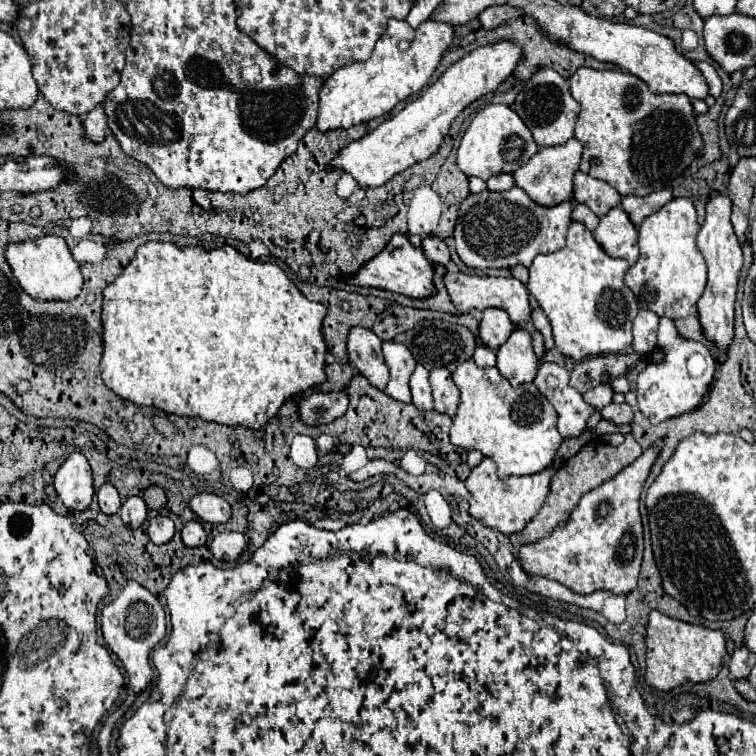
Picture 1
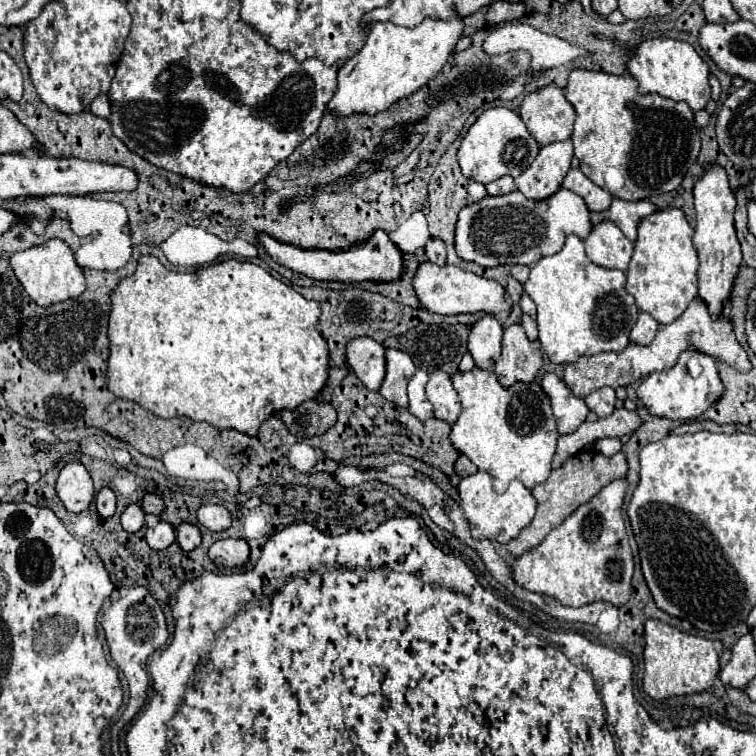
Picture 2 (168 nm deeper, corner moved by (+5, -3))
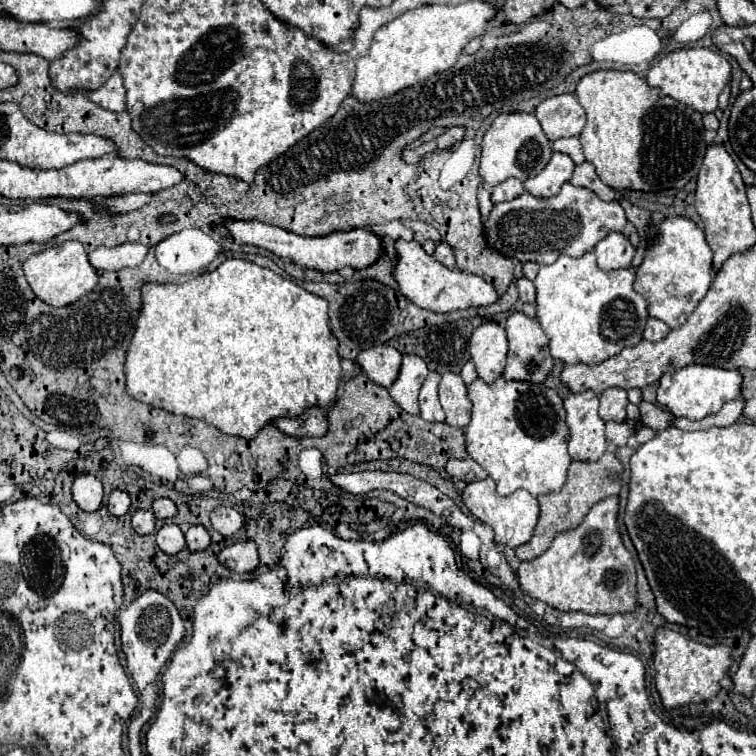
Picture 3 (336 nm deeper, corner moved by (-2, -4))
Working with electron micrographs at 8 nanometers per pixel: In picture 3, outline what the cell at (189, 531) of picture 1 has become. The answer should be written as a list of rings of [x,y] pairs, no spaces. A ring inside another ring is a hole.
[[[190,526],[186,530],[186,546],[192,550],[192,552],[200,552],[204,548],[210,546],[210,534],[204,526]]]

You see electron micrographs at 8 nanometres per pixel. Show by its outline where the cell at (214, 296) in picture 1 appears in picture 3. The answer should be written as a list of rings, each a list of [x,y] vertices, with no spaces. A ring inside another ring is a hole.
[[[228,258],[216,270],[200,274],[194,280],[190,280],[190,284],[188,282],[184,282],[184,284],[172,284],[172,282],[170,284],[144,284],[144,288],[140,288],[140,290],[142,290],[142,308],[140,308],[140,316],[136,320],[134,336],[130,340],[130,346],[126,352],[126,364],[124,364],[126,392],[132,398],[136,398],[144,404],[150,404],[154,408],[162,408],[170,414],[204,420],[204,422],[220,428],[226,434],[248,438],[248,440],[254,438],[268,422],[274,422],[278,418],[296,418],[310,406],[326,408],[336,398],[336,388],[338,388],[342,370],[340,370],[340,356],[338,356],[338,340],[334,338],[334,334],[330,332],[330,326],[328,326],[328,302],[320,296],[306,292],[292,280],[286,280],[286,278],[278,276],[276,272],[256,266],[248,260]]]

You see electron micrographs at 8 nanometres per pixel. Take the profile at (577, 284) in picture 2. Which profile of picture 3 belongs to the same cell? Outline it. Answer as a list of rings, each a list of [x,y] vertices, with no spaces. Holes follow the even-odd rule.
[[[584,252],[580,258],[570,258],[562,254],[552,266],[542,266],[538,276],[534,278],[536,286],[536,310],[538,322],[542,324],[548,340],[550,354],[554,360],[562,360],[564,364],[598,364],[610,356],[616,356],[622,348],[634,346],[642,340],[644,324],[648,320],[646,300],[632,288],[634,272],[630,270],[610,270],[604,272],[596,266],[594,252]]]

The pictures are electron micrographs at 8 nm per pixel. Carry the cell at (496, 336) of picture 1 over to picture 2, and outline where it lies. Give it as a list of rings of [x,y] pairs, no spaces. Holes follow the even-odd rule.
[[[485,315],[479,319],[469,333],[467,349],[479,369],[493,369],[501,355],[501,339],[503,327],[493,315]]]

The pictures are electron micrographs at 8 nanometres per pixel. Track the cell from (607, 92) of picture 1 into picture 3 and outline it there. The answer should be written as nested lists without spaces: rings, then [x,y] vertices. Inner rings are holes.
[[[634,72],[586,74],[578,82],[576,96],[588,116],[580,134],[584,156],[610,188],[662,192],[682,188],[698,174],[706,152],[700,112],[670,96],[660,96],[646,84],[646,78]]]

